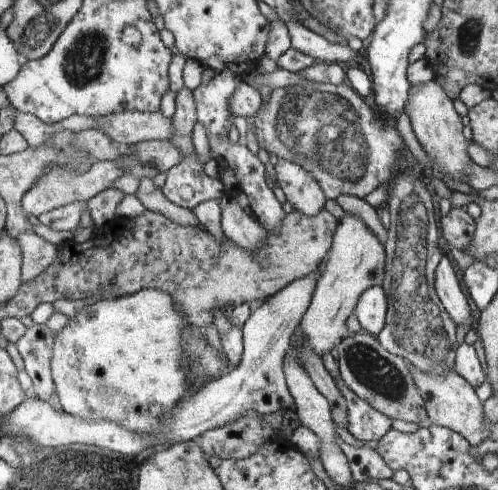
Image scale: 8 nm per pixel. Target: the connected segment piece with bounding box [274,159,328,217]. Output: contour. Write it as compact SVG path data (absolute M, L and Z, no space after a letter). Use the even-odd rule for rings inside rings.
M280 159L275 170L274 180L280 182L285 198L295 211L312 217L323 210L328 198L321 184L302 164Z

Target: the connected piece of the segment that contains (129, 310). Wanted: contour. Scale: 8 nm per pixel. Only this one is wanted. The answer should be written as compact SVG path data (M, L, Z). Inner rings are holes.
M143 289L126 297L98 300L80 311L53 340L51 376L62 412L86 420L90 426L100 420L119 423L132 431L158 432L166 411L184 394L186 373L181 370L181 332L190 327L177 312L172 297L163 291Z

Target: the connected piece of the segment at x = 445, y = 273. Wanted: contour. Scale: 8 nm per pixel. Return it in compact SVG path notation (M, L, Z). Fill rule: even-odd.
M444 256L441 263L437 265L437 292L442 304L450 314L450 317L458 325L472 323L472 310L468 305L468 298L462 293L460 282L452 267L450 258Z

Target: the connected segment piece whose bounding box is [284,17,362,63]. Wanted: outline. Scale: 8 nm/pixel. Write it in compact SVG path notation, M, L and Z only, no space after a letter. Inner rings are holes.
M290 17L284 22L291 37L291 48L313 57L316 62L359 63L360 52L354 52L348 46L334 45L326 38L304 27L297 19Z

